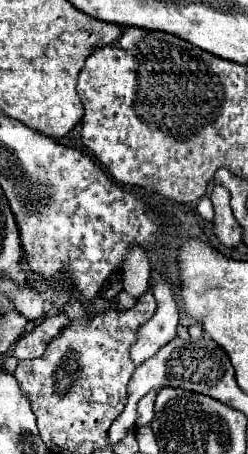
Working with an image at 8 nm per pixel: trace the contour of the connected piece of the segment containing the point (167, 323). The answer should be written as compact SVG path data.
M155 276L151 284L153 294L157 298L157 310L153 318L147 324L143 324L143 328L139 328L139 340L131 348L133 364L141 364L141 360L159 352L159 348L163 348L177 336L179 306L175 302L171 286L163 276Z

